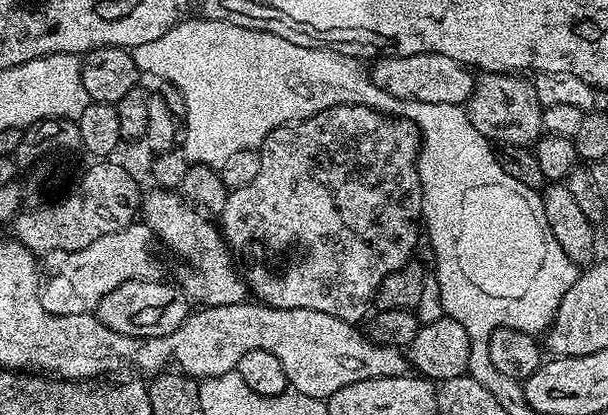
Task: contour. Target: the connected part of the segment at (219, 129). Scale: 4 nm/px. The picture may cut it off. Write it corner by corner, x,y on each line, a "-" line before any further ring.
206,17
186,19
178,21
167,35
159,35
159,39
151,39
151,43
143,43
137,49
132,50
133,58
138,70
142,74
150,73
161,83
173,85
183,95
185,104
185,123
183,126
183,152
194,165
211,165
220,167
227,163
235,155
239,155
245,149
257,149
267,139
271,131
275,131
280,125
287,125
291,121
301,121
304,117
313,117
317,113
327,111
336,105
366,105
368,109
376,109
378,113
396,115
405,118
406,121
414,121
421,130
421,154
417,157
417,174
421,180
421,211
423,214
423,229
429,232
429,245
433,248
433,261
437,264
437,293
441,296
441,305
444,316
450,317
463,325
470,340
470,368
489,368
489,340
491,335
499,329
518,329
524,333
541,335
549,328
554,315
557,313
559,303
563,303
563,295
575,283
579,272
579,266
564,254
563,247
556,242
551,227
548,226
547,216
544,214
544,203
540,192
529,189
519,180
512,177
510,170
505,169
497,162
493,154
494,146
479,131
475,131
475,123
471,123
468,112
461,105
451,103
423,103
415,101
403,101
395,95
388,94
373,82
370,70
361,65
353,57
344,57
344,52
333,47
319,45
296,45
291,39
279,39
279,35
271,35
267,31
239,27
235,23
226,21
209,21

